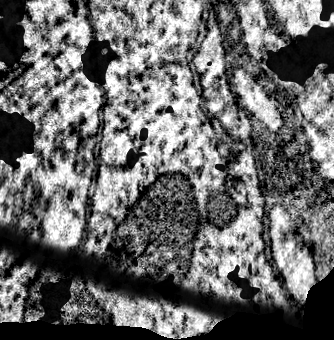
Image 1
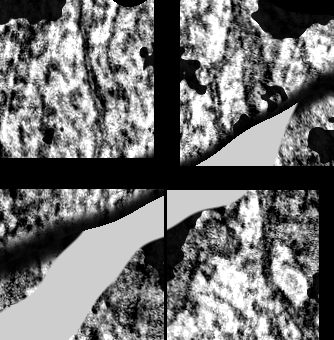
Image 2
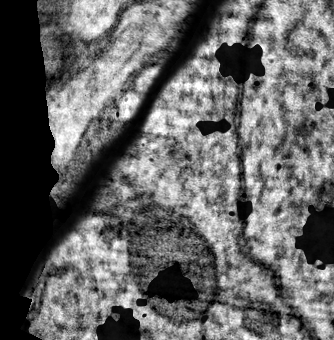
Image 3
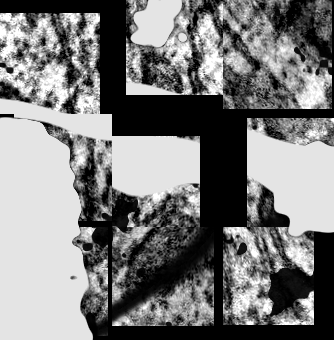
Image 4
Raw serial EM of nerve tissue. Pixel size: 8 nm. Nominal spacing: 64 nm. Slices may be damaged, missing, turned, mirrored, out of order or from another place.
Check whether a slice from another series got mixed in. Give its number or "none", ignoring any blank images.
none

